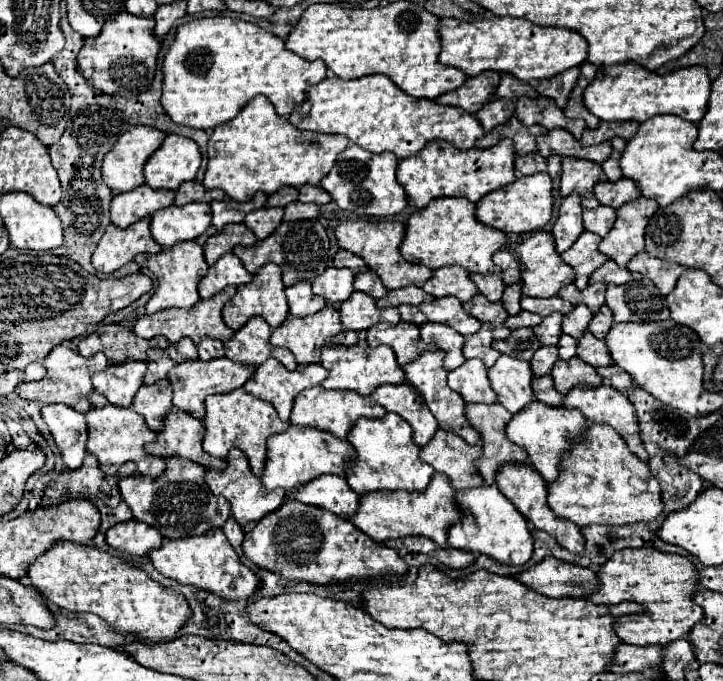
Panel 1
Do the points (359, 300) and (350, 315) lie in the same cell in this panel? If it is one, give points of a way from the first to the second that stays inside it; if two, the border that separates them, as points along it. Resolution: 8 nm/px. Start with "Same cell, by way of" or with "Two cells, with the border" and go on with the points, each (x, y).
Same cell, by way of (354, 308)

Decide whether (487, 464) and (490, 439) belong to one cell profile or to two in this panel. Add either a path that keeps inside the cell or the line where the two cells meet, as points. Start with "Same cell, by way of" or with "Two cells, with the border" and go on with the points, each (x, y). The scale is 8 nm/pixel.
Same cell, by way of (494, 449)

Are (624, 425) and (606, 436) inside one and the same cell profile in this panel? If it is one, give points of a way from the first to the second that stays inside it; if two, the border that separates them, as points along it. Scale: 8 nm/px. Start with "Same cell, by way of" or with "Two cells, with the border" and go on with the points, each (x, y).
Two cells, with the border (586, 420), (605, 423), (614, 428), (615, 432), (625, 440), (628, 451), (631, 451), (643, 462), (648, 463)

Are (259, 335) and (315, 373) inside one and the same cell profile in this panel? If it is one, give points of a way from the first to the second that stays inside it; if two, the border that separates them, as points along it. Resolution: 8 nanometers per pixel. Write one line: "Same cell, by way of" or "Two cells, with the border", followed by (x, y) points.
Two cells, with the border (256, 367), (266, 362), (269, 358), (276, 358), (290, 371), (298, 369), (299, 366)

